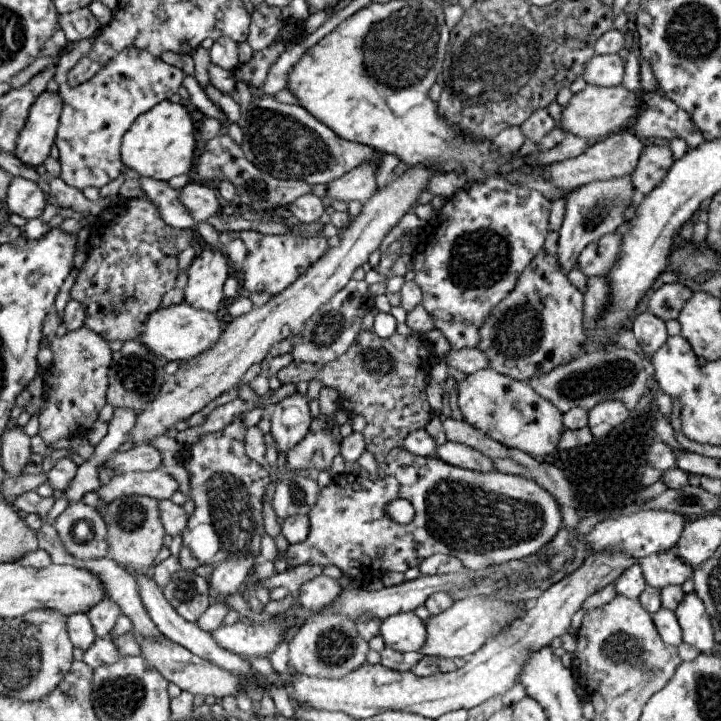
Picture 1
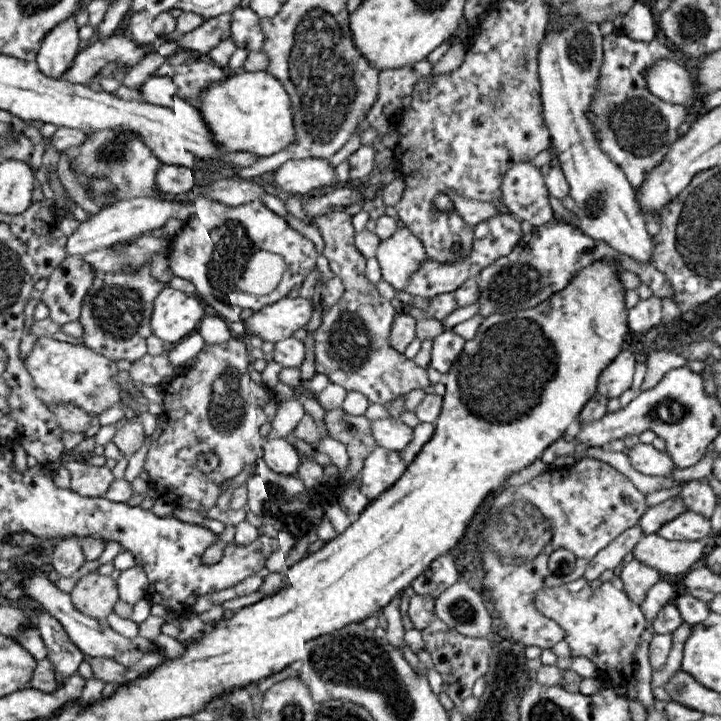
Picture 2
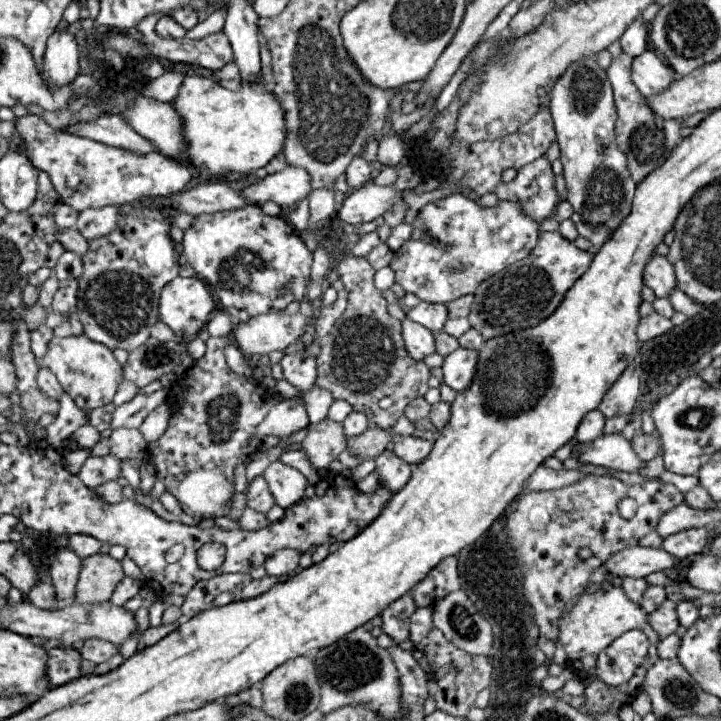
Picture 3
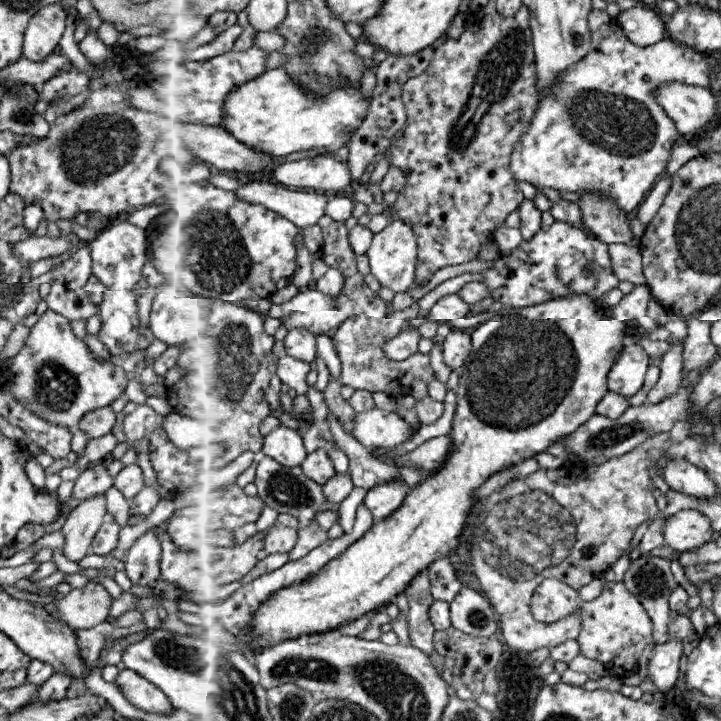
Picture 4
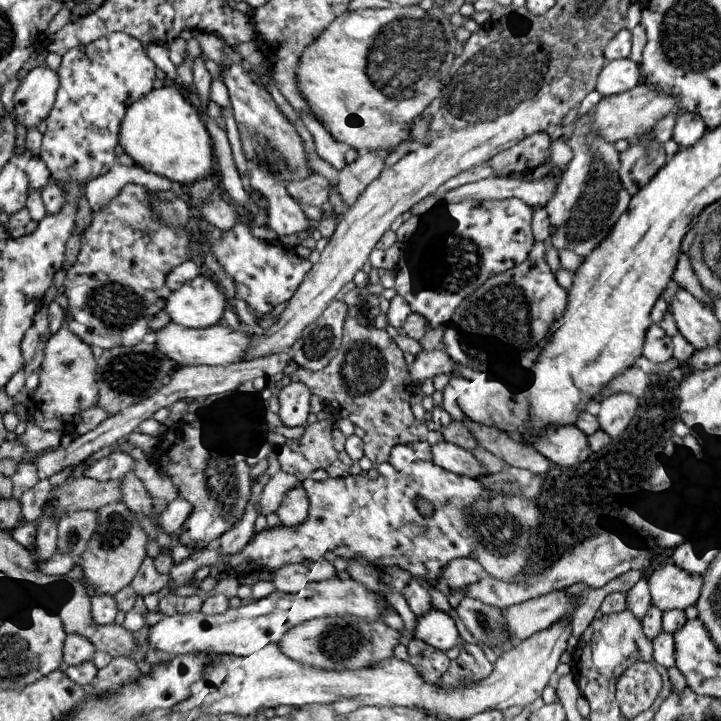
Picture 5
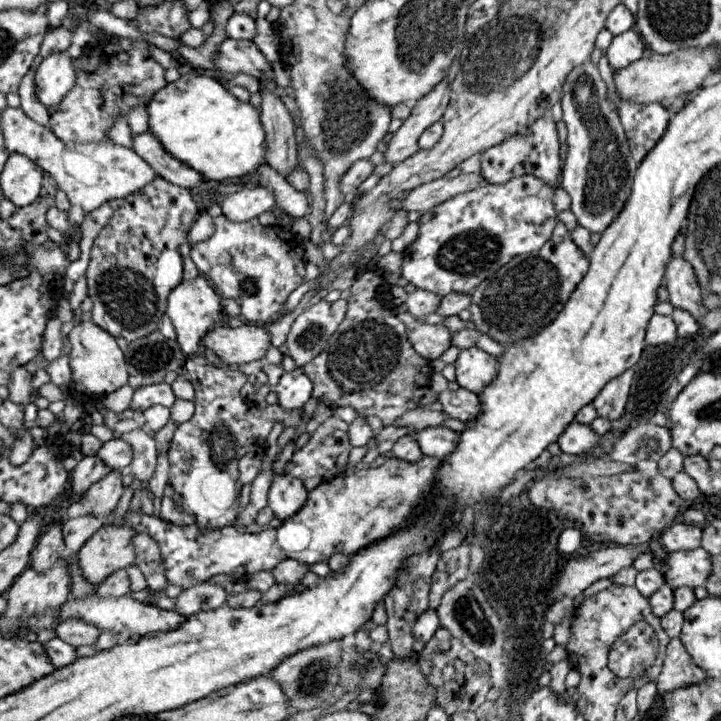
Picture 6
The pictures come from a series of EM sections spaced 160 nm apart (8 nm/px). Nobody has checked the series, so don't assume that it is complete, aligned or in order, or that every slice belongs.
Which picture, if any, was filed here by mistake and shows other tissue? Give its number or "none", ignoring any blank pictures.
none

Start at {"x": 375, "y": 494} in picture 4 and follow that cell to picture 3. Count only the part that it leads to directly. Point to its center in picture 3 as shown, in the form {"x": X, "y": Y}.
{"x": 392, "y": 472}

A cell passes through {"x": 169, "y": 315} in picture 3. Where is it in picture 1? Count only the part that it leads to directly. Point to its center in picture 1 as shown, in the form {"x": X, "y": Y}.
{"x": 205, "y": 276}

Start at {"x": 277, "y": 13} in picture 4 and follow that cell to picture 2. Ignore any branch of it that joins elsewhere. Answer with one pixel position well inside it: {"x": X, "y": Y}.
{"x": 267, "y": 2}

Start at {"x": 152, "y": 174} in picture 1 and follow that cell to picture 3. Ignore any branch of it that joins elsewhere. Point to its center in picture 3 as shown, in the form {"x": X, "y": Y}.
{"x": 224, "y": 131}

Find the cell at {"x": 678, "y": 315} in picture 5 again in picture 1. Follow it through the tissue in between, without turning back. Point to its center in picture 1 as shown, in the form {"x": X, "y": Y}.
{"x": 701, "y": 322}

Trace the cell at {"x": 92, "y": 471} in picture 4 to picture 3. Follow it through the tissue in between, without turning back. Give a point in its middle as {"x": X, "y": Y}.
{"x": 96, "y": 470}

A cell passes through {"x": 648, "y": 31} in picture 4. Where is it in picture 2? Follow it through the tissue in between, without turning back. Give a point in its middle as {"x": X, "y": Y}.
{"x": 638, "y": 24}

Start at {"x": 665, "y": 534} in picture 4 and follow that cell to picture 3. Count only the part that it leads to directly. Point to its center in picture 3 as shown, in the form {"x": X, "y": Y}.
{"x": 688, "y": 542}

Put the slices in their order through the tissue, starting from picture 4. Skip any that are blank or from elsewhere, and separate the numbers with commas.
4, 2, 3, 6, 5, 1

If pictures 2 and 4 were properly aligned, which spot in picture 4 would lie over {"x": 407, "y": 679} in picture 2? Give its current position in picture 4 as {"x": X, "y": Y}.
{"x": 420, "y": 682}

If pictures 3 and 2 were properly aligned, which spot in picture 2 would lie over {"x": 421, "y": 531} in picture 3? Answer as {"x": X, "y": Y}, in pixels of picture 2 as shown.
{"x": 419, "y": 523}

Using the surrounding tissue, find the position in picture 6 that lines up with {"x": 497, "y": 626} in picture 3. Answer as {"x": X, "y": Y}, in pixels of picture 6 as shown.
{"x": 503, "y": 621}

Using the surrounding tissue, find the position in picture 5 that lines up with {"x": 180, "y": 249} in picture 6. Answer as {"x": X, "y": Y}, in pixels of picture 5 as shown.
{"x": 173, "y": 256}

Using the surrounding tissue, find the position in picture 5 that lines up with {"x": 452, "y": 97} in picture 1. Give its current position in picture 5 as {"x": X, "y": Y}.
{"x": 448, "y": 115}

